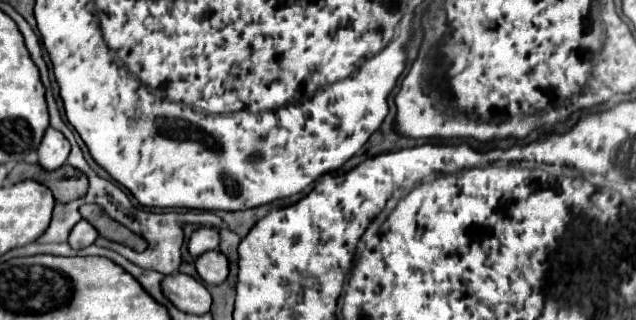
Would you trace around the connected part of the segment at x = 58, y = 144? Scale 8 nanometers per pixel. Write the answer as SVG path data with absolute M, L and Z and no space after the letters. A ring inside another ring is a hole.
M47 128L45 136L43 136L43 142L37 150L39 154L39 164L41 168L45 170L57 170L59 166L63 166L67 162L67 156L71 152L71 146L69 146L69 140L55 128Z

